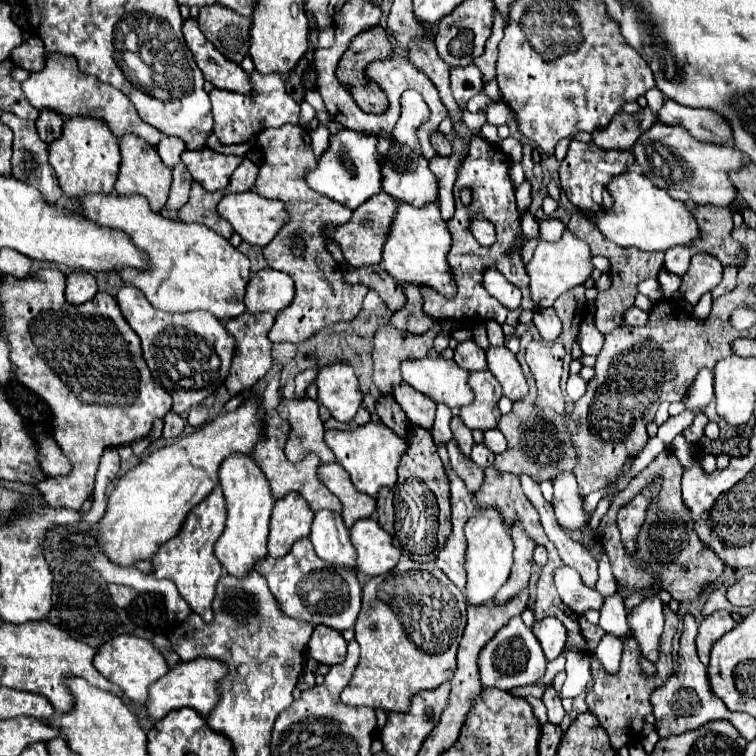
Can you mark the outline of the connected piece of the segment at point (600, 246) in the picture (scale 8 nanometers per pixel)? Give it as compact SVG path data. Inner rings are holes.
M581 212L571 216L567 228L573 230L575 236L579 236L581 240L585 240L591 246L591 254L605 256L611 262L611 272L609 272L611 286L607 290L601 290L597 294L597 302L595 302L595 306L597 306L595 324L601 334L607 334L621 324L621 312L625 312L625 308L633 306L633 300L637 294L637 284L645 278L657 278L657 272L663 266L663 252L641 252L639 248L621 248L621 246L613 244L611 240L605 240L605 236L601 236L601 232L597 232L593 228L593 222Z

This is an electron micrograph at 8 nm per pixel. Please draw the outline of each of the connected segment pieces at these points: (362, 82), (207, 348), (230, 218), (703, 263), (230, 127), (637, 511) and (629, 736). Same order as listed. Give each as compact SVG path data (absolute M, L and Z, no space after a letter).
M375 26L367 32L361 32L349 46L349 50L343 54L341 62L339 62L339 68L337 68L337 80L349 90L349 94L353 96L353 100L357 102L357 106L363 108L363 112L369 112L369 114L383 114L387 112L389 108L389 102L387 102L387 96L383 94L383 90L371 82L367 76L365 76L365 66L373 60L383 60L383 58L389 58L391 56L391 42L389 38L385 36L385 30L381 26Z
M129 284L117 292L115 300L127 324L141 338L143 358L153 372L153 378L171 394L175 414L185 414L189 408L201 404L225 382L233 358L235 340L215 316L203 310L183 314L157 310L149 304L145 294L139 292L139 288Z
M253 190L225 194L217 204L217 214L233 226L243 242L255 246L269 244L287 218L279 200L263 198Z
M699 252L693 254L691 266L683 274L681 296L695 306L705 292L711 292L721 282L721 274L723 274L723 266L717 258Z
M253 70L253 72L249 72L249 82L251 82L249 94L221 90L221 88L213 88L209 92L209 98L213 104L213 118L215 118L213 134L219 138L221 144L249 142L261 130L273 128L273 126L275 128L283 126L283 124L299 126L299 104L287 94L285 78L281 74L277 74L277 72L259 74Z
M657 476L647 488L643 488L617 514L617 526L621 532L621 540L623 540L623 546L629 554L635 554L635 550L637 550L637 534L645 522L645 512L657 500L659 490L661 490L661 478Z
M665 606L665 630L663 630L663 636L661 636L661 642L659 642L659 662L655 664L657 666L657 674L653 678L645 678L641 676L641 668L637 664L637 658L641 656L637 644L633 644L633 638L629 638L627 646L625 646L625 652L623 652L623 660L621 660L621 668L619 668L619 674L617 678L615 676L607 676L607 672L597 664L597 660L591 662L591 674L593 674L593 682L587 690L587 706L589 706L589 712L597 716L599 724L605 728L605 732L609 734L609 740L611 740L611 746L617 750L621 746L631 746L635 742L639 742L641 738L641 730L643 730L643 718L647 714L653 712L653 706L649 702L649 696L655 688L663 686L669 676L673 674L673 662L671 662L671 640L677 632L677 624L679 624L679 618L675 612L669 610L669 606Z

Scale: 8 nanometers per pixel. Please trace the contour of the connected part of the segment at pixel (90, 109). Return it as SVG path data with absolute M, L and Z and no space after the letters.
M51 52L45 58L45 68L41 72L31 72L29 78L21 86L23 86L25 98L39 110L49 108L49 110L55 110L63 116L103 118L109 124L109 128L117 134L117 138L121 138L127 132L133 132L133 134L141 136L145 142L149 142L153 146L157 146L159 140L161 140L161 134L137 116L137 110L133 108L131 100L121 90L117 90L109 84L103 84L101 80L97 80L93 76L83 74L73 56Z

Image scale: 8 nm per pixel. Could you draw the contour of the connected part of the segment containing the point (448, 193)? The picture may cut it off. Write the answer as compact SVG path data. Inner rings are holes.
M455 136L453 142L453 152L451 156L433 156L429 160L429 168L431 172L435 174L437 178L437 186L439 186L439 210L441 210L441 218L443 220L449 220L453 216L453 184L455 184L455 178L457 178L457 170L463 162L463 156L465 156L465 148L467 148L467 140L463 136Z

